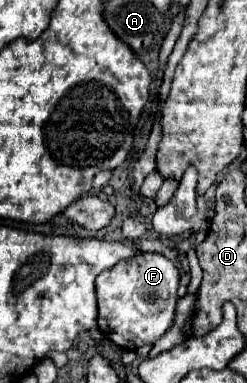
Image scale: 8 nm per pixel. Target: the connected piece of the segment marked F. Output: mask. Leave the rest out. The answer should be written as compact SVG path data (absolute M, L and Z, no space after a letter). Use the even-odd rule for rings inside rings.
M140 252L138 256L100 272L96 278L100 332L124 350L136 350L144 344L158 342L172 326L178 282L180 274L176 266L166 256L152 252Z

